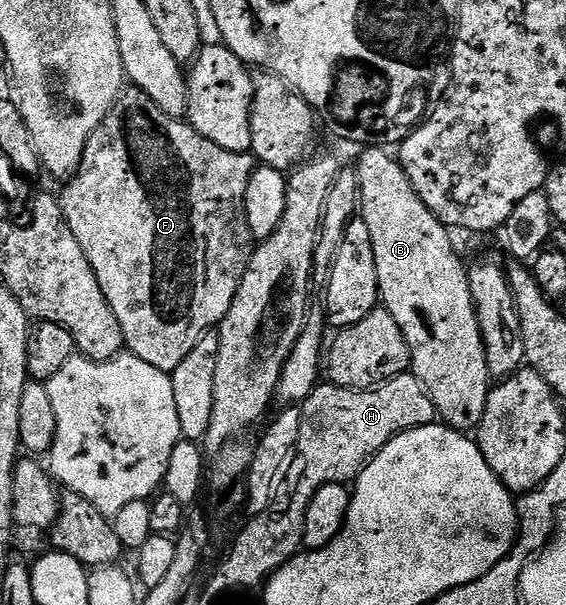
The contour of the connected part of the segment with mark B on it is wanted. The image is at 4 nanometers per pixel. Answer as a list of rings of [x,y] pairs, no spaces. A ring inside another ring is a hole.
[[[378,145],[367,146],[363,151],[366,152],[356,164],[360,217],[368,225],[368,233],[372,233],[381,306],[396,317],[396,325],[400,325],[400,333],[404,333],[408,341],[412,374],[425,385],[426,392],[432,397],[437,418],[456,431],[473,432],[484,417],[492,378],[485,361],[484,341],[472,301],[467,264],[462,264],[446,224],[439,221],[432,209],[420,201],[416,189],[412,189],[412,181],[408,181],[408,173],[404,173],[401,162]]]

